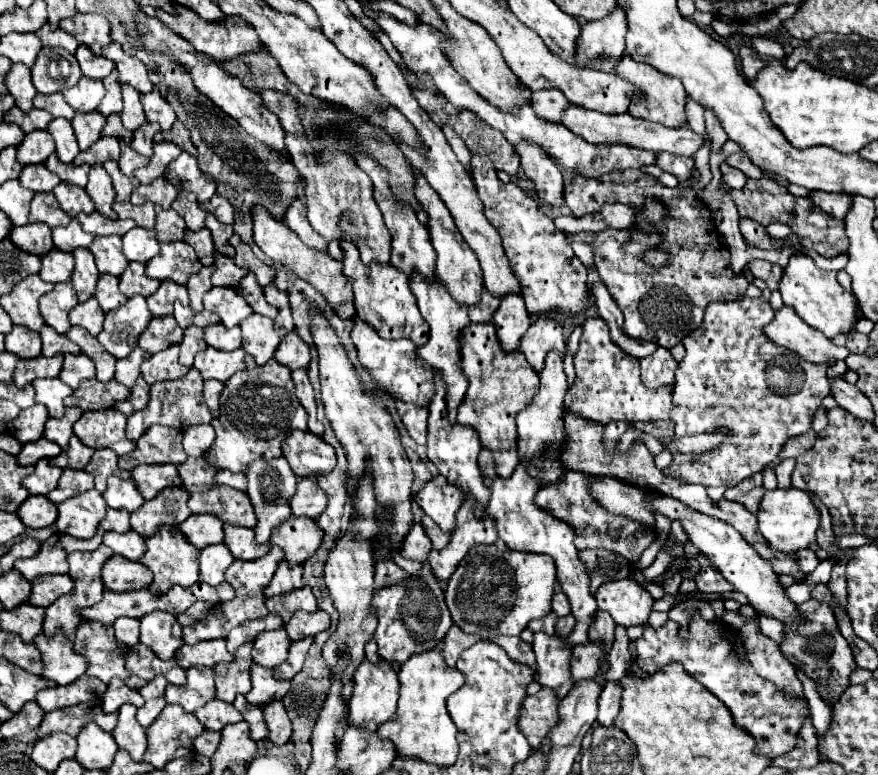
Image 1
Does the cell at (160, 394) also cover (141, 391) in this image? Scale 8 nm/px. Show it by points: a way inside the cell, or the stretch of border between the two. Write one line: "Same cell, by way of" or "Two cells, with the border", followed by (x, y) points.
Two cells, with the border (127, 417), (130, 416), (130, 414), (137, 412), (138, 410), (143, 410), (144, 408), (146, 408), (148, 402), (150, 401), (151, 385)

